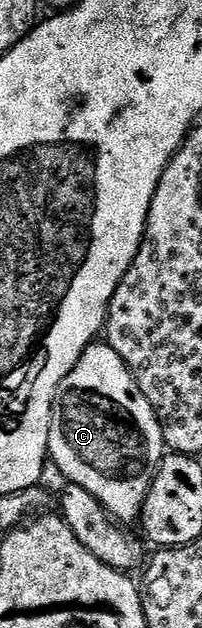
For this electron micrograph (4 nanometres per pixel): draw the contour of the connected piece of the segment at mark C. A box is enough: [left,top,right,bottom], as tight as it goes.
[49,344,164,524]

